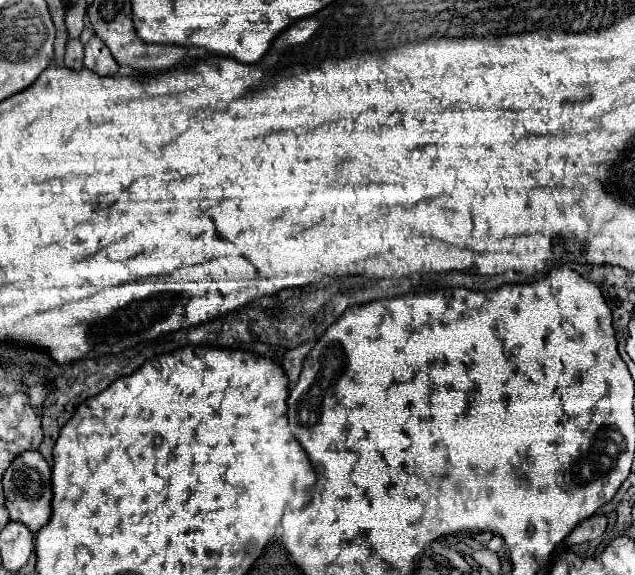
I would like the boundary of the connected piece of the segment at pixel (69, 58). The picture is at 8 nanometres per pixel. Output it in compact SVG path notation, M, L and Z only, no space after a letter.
M68 40L66 44L66 56L64 56L64 64L72 70L82 70L84 64L84 48L82 48L82 42L80 40Z

